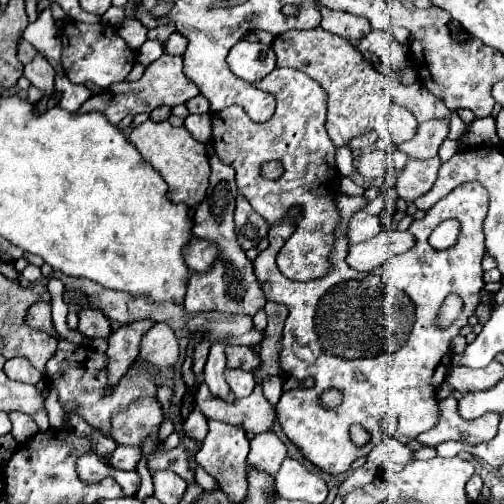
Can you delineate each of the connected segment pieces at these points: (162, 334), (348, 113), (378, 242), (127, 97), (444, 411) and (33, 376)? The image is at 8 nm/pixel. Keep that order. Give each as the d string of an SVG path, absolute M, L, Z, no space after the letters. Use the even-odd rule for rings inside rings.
M154 324L140 342L138 358L156 370L168 370L180 360L178 340L168 324Z
M322 28L288 30L274 40L272 48L278 56L278 66L302 70L304 74L320 82L322 88L330 94L326 128L334 146L348 146L350 138L370 132L374 128L376 118L374 114L386 114L392 104L408 108L418 122L448 118L450 120L448 138L456 141L461 139L468 128L454 110L446 108L446 104L440 102L440 98L436 98L432 92L428 92L424 84L414 82L412 86L404 86L392 74L389 76L380 74L370 66L370 62L364 60L364 56L360 54L360 50L356 50L354 44L332 32L326 32Z
M384 230L366 242L350 246L346 262L350 268L358 272L372 272L392 256L398 256L410 250L412 246L414 246L414 238L410 232Z
M164 54L156 62L146 66L146 72L144 72L144 76L140 80L136 80L136 82L128 82L128 80L116 82L116 84L108 86L106 90L100 90L92 98L88 98L78 112L102 112L102 114L106 114L106 118L112 124L118 124L124 116L136 116L140 112L150 114L154 108L158 108L162 104L166 104L170 108L178 106L178 104L186 104L196 94L200 94L196 84L190 82L188 78L184 78L182 58Z
M450 396L446 400L440 400L440 422L432 430L420 434L416 440L426 446L438 446L446 440L480 444L492 440L496 436L496 430L498 414L484 414L476 420L464 420L458 414L458 400Z
M24 356L6 360L4 372L6 372L8 378L18 380L18 382L24 382L24 384L38 384L38 382L42 380L42 372L38 372L38 370L28 362L28 358L24 358Z

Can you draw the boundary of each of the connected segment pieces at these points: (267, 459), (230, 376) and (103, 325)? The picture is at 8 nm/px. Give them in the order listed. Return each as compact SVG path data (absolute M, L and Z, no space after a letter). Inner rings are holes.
M264 432L264 434L256 434L250 440L248 466L266 472L270 476L276 476L284 458L286 458L286 446L276 434Z
M226 368L224 374L226 374L226 382L230 384L230 388L232 388L232 392L236 394L236 398L244 398L244 396L252 394L256 382L254 382L254 376L252 376L250 372Z
M82 308L80 310L80 322L78 322L78 332L82 332L86 338L110 338L110 322L104 318L104 314L96 308Z

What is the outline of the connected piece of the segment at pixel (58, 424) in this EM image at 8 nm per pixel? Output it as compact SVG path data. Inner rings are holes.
M52 388L46 398L46 410L48 410L48 418L50 418L52 428L66 428L66 422L62 420L62 406L56 398L56 390L52 390Z

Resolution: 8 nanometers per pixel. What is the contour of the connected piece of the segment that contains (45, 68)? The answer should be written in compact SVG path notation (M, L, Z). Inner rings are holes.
M36 54L36 58L24 66L24 76L46 94L54 92L54 68L42 54Z

